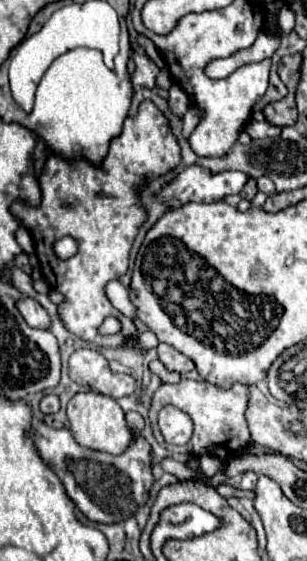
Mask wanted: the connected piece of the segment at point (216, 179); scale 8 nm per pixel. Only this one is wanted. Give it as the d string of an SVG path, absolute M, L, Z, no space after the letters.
M192 165L184 169L168 187L160 191L158 201L168 203L172 209L178 209L188 201L212 203L224 199L226 195L240 193L246 181L248 175L242 171L224 171L212 175L204 167Z

